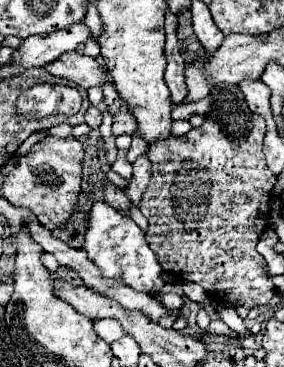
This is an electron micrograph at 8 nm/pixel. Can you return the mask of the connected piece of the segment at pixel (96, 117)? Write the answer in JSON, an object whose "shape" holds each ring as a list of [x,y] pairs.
{"shape":[[[90,106],[84,117],[85,123],[92,129],[98,128],[102,122],[102,114],[95,106]]]}

